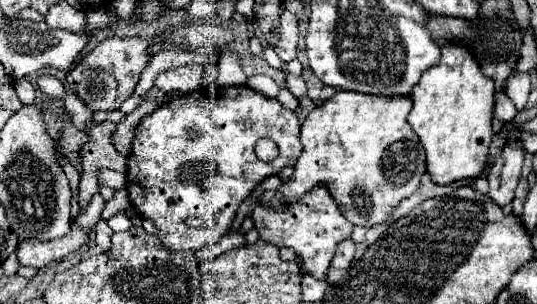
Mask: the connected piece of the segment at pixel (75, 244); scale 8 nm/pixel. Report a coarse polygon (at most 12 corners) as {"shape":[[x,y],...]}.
{"shape":[[71,224],[71,234],[25,240],[17,248],[21,266],[43,268],[87,244],[89,234]]}

